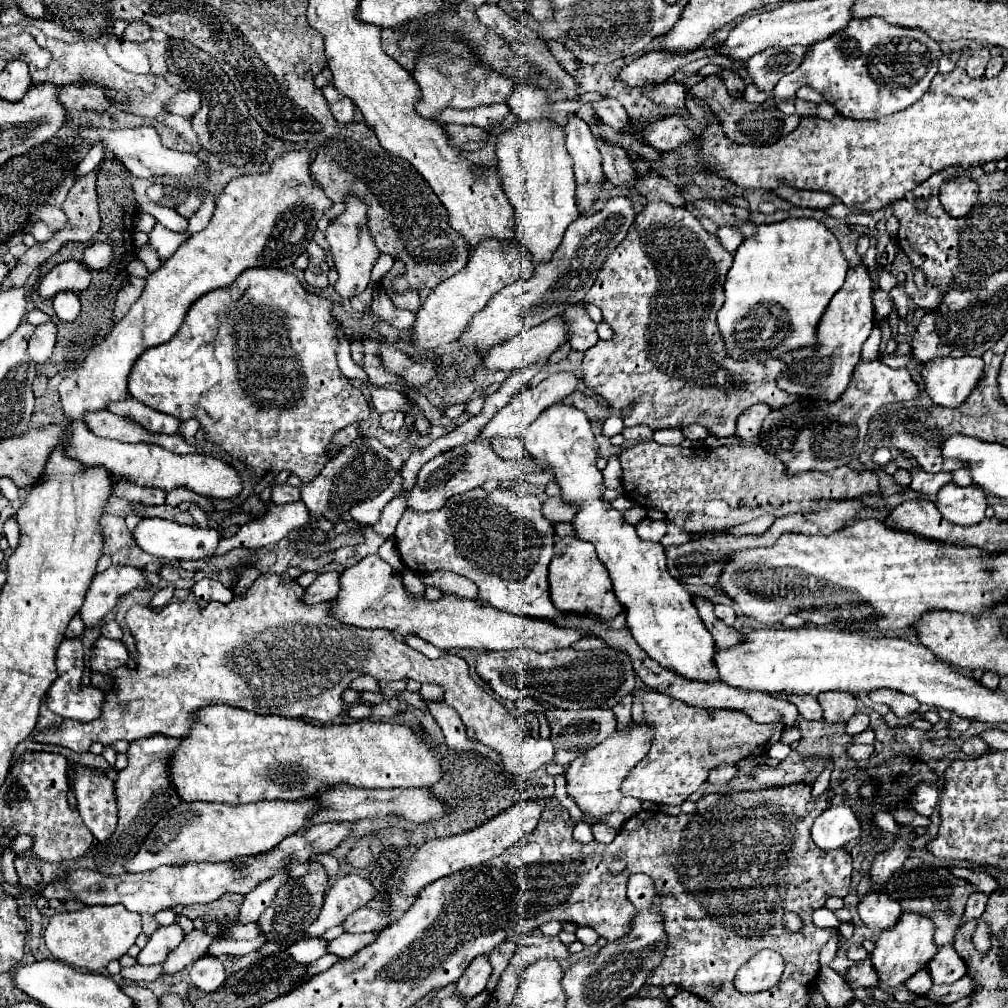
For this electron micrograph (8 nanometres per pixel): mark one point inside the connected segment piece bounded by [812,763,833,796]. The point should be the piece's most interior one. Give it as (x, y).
(821, 784)

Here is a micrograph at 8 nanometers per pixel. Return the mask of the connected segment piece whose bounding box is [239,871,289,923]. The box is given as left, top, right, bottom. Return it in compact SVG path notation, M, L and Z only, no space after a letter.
M277 871L273 877L257 885L251 893L245 895L245 901L241 903L239 923L257 923L259 915L273 903L277 891L289 881L287 871Z

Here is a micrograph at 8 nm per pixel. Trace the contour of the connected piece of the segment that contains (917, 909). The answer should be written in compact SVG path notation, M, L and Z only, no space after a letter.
M903 867L901 871L897 871L897 875L893 875L893 879L885 885L885 891L901 903L903 909L913 911L913 913L921 913L927 915L933 923L935 923L935 935L933 941L937 947L945 947L951 945L957 929L963 923L963 913L965 913L965 903L969 899L971 893L977 893L977 885L969 883L967 879L959 879L953 873L951 875L943 875L945 869L937 869L939 875L919 875L909 871L907 867Z

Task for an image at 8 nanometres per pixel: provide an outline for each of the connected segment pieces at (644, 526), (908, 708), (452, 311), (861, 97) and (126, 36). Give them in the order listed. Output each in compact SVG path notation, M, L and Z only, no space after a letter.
M643 519L639 525L637 525L637 533L641 539L647 539L647 541L661 541L661 537L665 535L667 531L667 523L665 521L655 521L655 519Z
M875 689L869 693L871 701L875 703L885 703L891 707L891 711L897 715L897 717L907 717L911 713L917 711L919 703L909 697L909 695L901 695L899 691L889 691L889 689Z
M495 237L481 239L481 243L471 251L469 263L459 273L439 283L431 291L431 295L425 299L423 307L417 313L417 321L415 321L411 337L425 351L437 349L457 339L457 335L463 335L463 331L469 327L469 321L479 311L485 309L485 305L497 291L501 291L503 287L519 279L529 279L533 271L535 271L533 257L525 253L523 245L517 239L511 239L511 241L501 241Z
M867 17L867 19L853 19L845 29L833 33L831 37L813 43L805 53L799 69L785 75L777 87L769 93L760 92L753 85L747 85L743 98L750 103L763 103L768 99L793 99L801 87L811 87L813 91L821 93L829 103L835 105L837 113L853 119L881 119L893 115L897 111L907 109L911 103L923 97L929 89L931 79L937 75L937 61L941 59L939 43L929 39L921 29L905 29L897 25L889 25L881 17Z
M129 23L125 33L121 35L123 41L133 41L133 43L143 43L151 37L151 27L145 27L145 23Z

